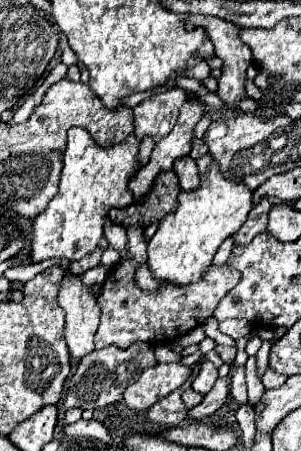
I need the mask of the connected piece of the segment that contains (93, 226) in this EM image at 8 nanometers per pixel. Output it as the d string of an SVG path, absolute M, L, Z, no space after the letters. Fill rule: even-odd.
M82 127L68 131L68 147L64 153L64 169L60 177L60 191L48 203L48 207L34 219L32 261L50 257L72 257L72 261L90 255L98 241L104 237L104 217L114 207L132 205L134 195L128 189L130 179L140 169L138 159L140 141L132 133L124 143L112 147L100 147L92 135Z

